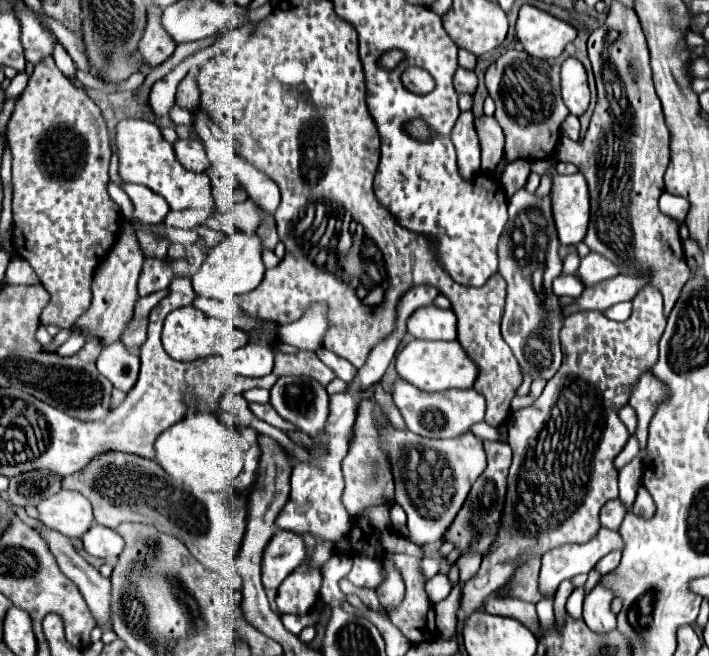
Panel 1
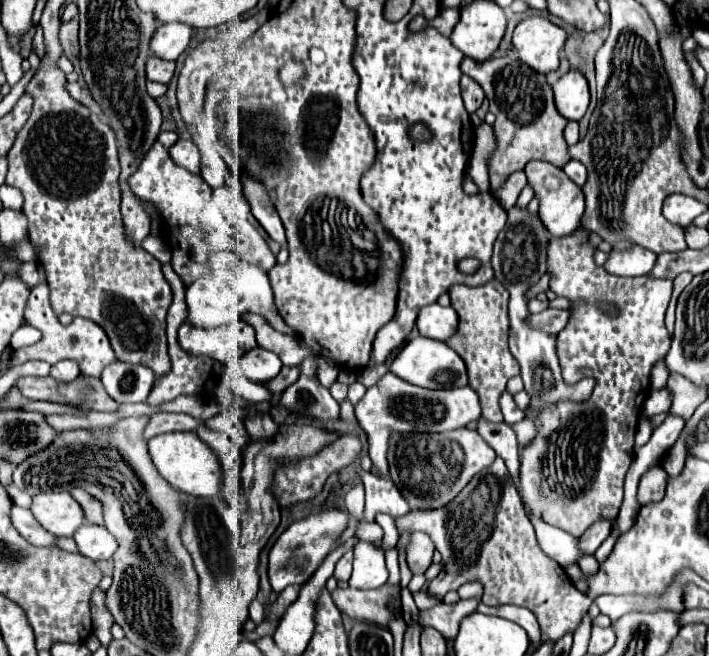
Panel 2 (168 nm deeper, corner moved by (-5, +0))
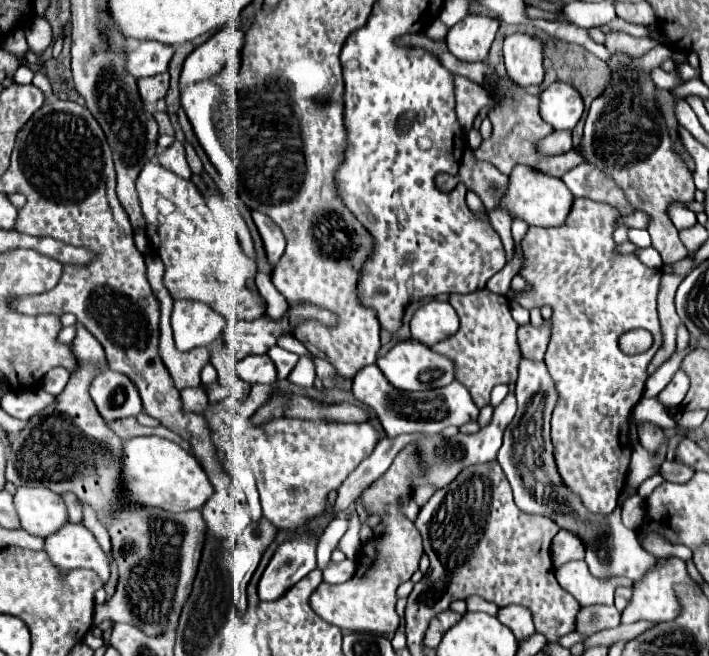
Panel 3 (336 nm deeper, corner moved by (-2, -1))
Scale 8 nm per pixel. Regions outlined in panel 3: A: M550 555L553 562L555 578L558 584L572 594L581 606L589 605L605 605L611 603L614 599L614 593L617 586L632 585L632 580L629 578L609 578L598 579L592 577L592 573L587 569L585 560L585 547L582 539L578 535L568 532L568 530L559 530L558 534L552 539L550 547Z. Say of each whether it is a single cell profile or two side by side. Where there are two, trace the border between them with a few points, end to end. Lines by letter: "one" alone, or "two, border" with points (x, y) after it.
A: two, border (582, 559), (567, 561), (554, 570)

